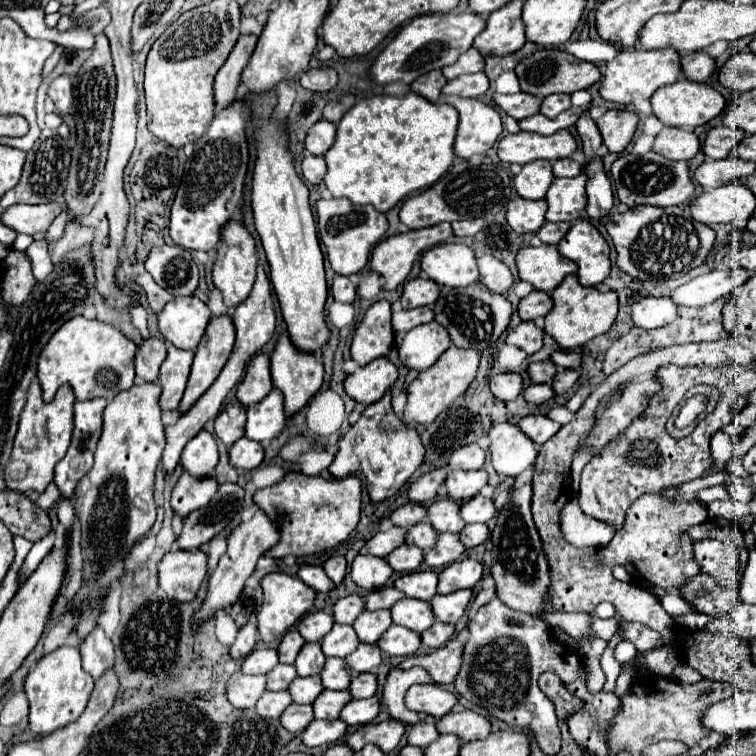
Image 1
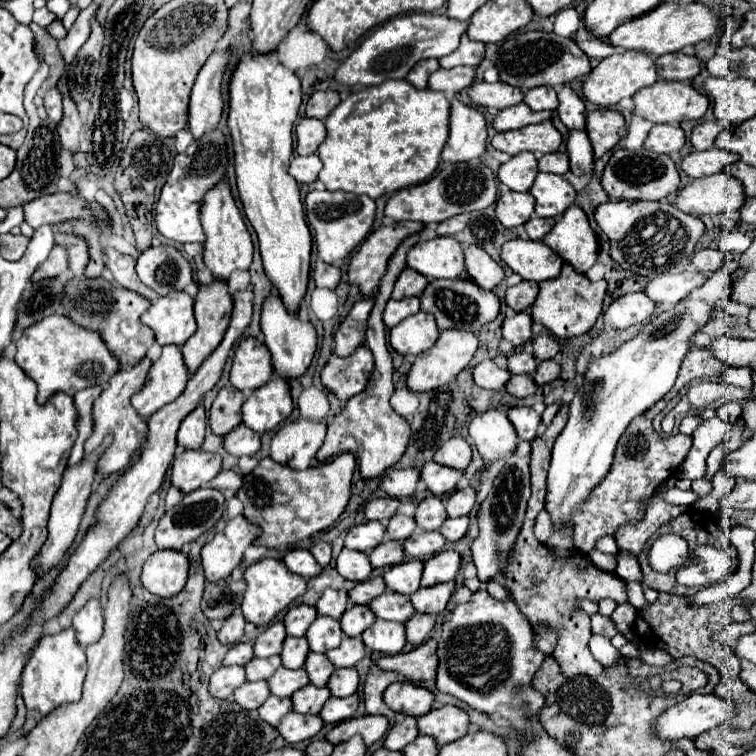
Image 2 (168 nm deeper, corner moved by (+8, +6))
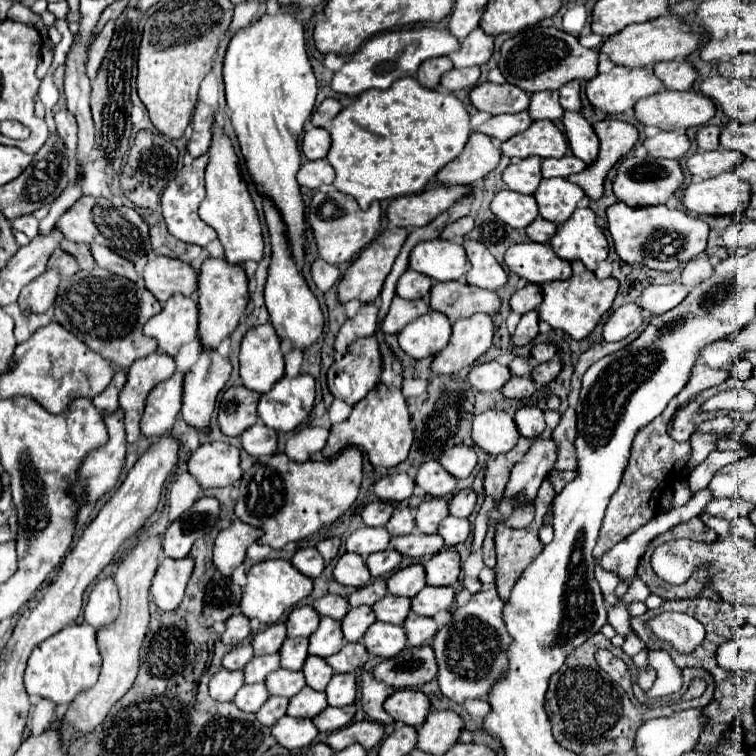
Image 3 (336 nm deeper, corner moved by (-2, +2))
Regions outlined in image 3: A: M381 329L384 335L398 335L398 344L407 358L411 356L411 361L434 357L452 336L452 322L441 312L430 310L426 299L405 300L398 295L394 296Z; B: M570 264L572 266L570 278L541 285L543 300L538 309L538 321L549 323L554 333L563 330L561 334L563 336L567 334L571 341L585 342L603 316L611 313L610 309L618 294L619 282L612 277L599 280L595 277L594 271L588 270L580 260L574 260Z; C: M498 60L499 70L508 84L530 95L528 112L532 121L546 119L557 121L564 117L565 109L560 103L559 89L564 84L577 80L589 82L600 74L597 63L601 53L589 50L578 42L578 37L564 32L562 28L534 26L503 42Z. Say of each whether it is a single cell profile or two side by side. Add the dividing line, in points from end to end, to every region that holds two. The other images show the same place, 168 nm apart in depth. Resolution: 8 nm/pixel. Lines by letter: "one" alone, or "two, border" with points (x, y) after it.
A: two, border (430, 311), (409, 321), (398, 334)
B: one
C: two, border (557, 91), (540, 90), (530, 95)

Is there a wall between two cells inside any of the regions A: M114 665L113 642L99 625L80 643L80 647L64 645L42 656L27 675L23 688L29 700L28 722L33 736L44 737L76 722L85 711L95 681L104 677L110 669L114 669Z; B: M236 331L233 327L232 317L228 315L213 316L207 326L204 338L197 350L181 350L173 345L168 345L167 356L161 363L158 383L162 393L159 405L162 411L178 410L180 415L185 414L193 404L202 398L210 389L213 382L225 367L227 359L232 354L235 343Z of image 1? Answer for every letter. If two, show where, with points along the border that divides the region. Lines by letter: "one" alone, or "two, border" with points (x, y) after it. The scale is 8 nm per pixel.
A: two, border (78, 647), (82, 667), (95, 680)
B: two, border (195, 351), (188, 379), (179, 400), (178, 409)

